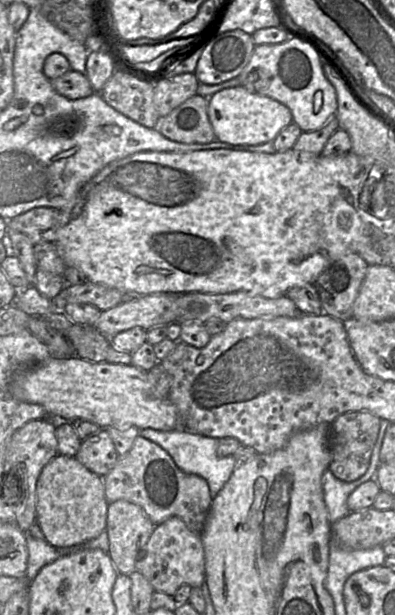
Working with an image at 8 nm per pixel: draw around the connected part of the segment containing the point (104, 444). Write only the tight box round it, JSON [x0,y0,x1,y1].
[74,429,119,477]

